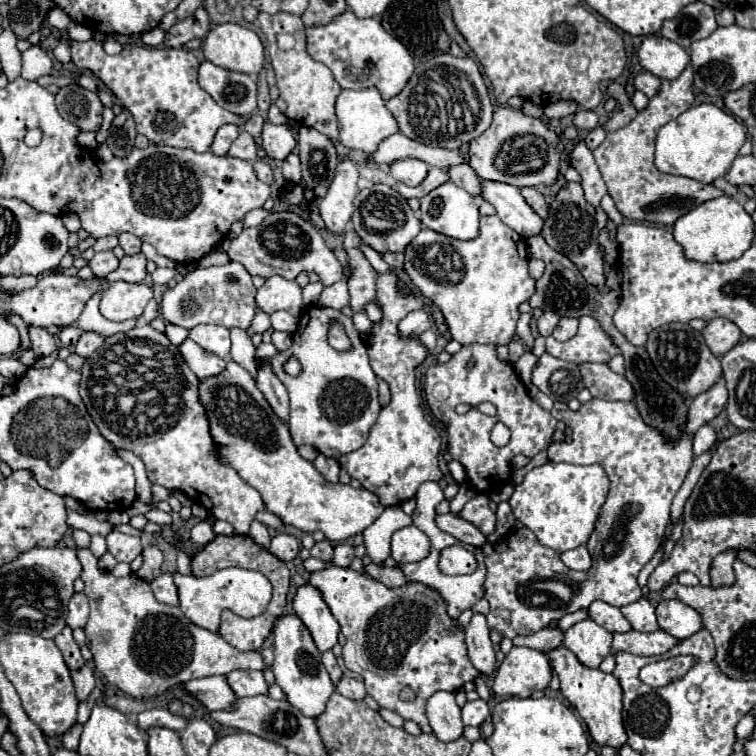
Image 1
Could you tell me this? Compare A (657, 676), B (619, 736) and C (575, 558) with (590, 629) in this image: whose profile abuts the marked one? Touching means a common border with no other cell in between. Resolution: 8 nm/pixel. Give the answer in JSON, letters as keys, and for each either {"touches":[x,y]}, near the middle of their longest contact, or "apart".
{"A":"apart","B":{"touches":[578,659]},"C":"apart"}

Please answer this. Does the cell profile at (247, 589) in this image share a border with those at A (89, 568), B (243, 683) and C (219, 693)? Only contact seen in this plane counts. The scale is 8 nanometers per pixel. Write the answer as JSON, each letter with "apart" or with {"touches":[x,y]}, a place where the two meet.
{"A":{"touches":[195,623]},"B":"apart","C":"apart"}

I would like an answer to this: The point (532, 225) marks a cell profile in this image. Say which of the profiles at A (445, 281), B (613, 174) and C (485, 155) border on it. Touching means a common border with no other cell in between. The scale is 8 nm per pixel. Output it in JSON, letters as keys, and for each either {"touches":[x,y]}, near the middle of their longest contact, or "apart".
{"A":{"touches":[510,227]},"B":"apart","C":{"touches":[501,181]}}

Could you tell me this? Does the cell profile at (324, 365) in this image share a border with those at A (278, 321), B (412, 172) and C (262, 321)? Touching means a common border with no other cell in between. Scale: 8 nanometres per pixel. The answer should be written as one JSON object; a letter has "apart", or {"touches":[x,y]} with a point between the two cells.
{"A":{"touches":[297,326]},"B":"apart","C":"apart"}

